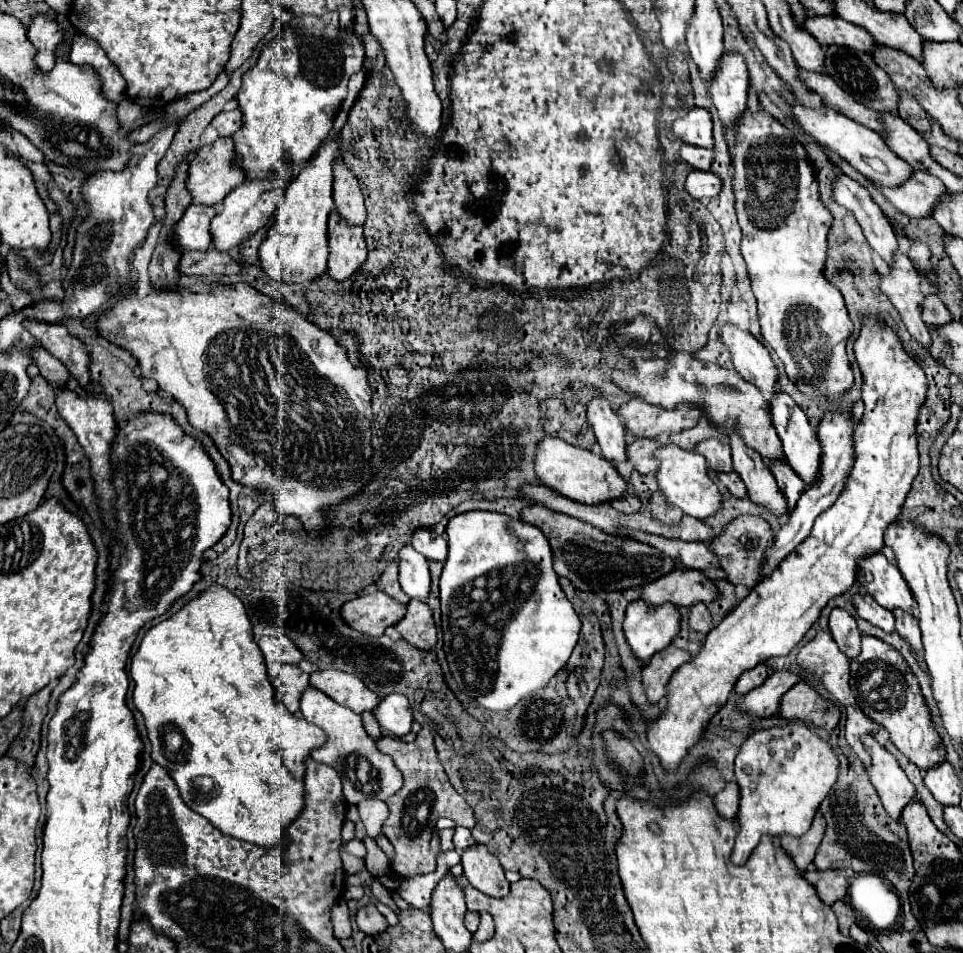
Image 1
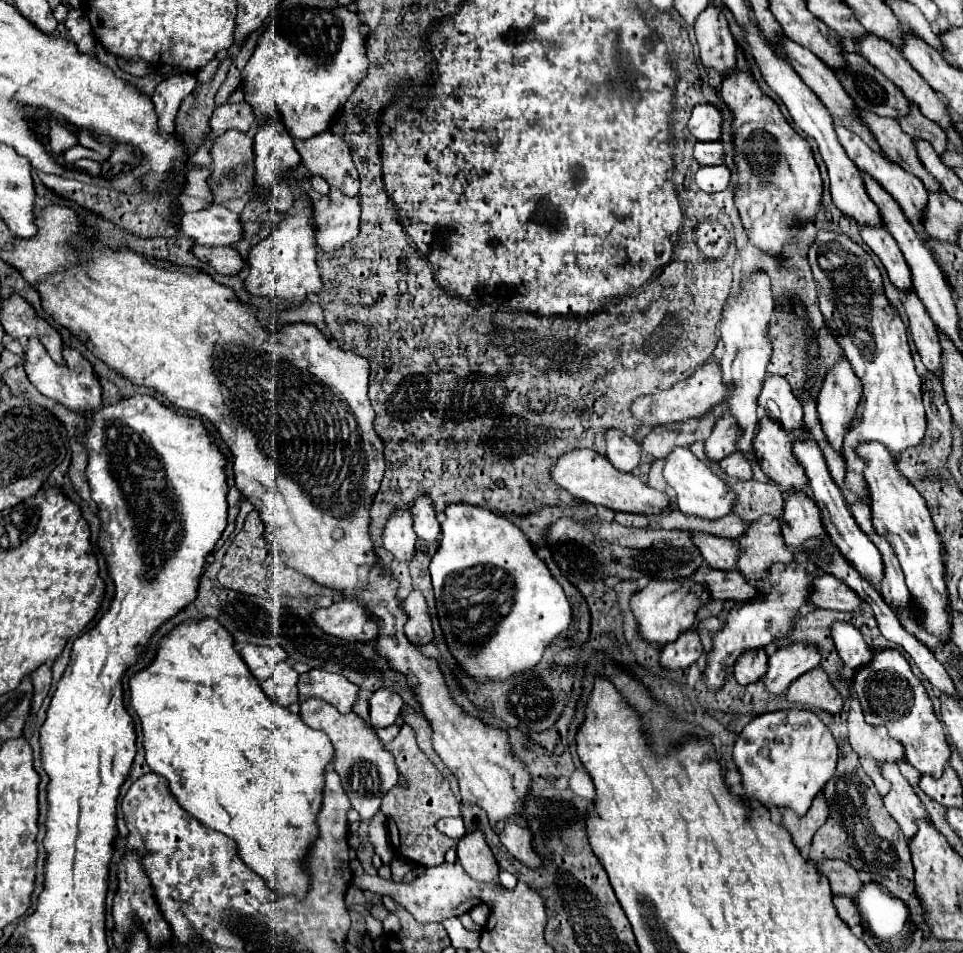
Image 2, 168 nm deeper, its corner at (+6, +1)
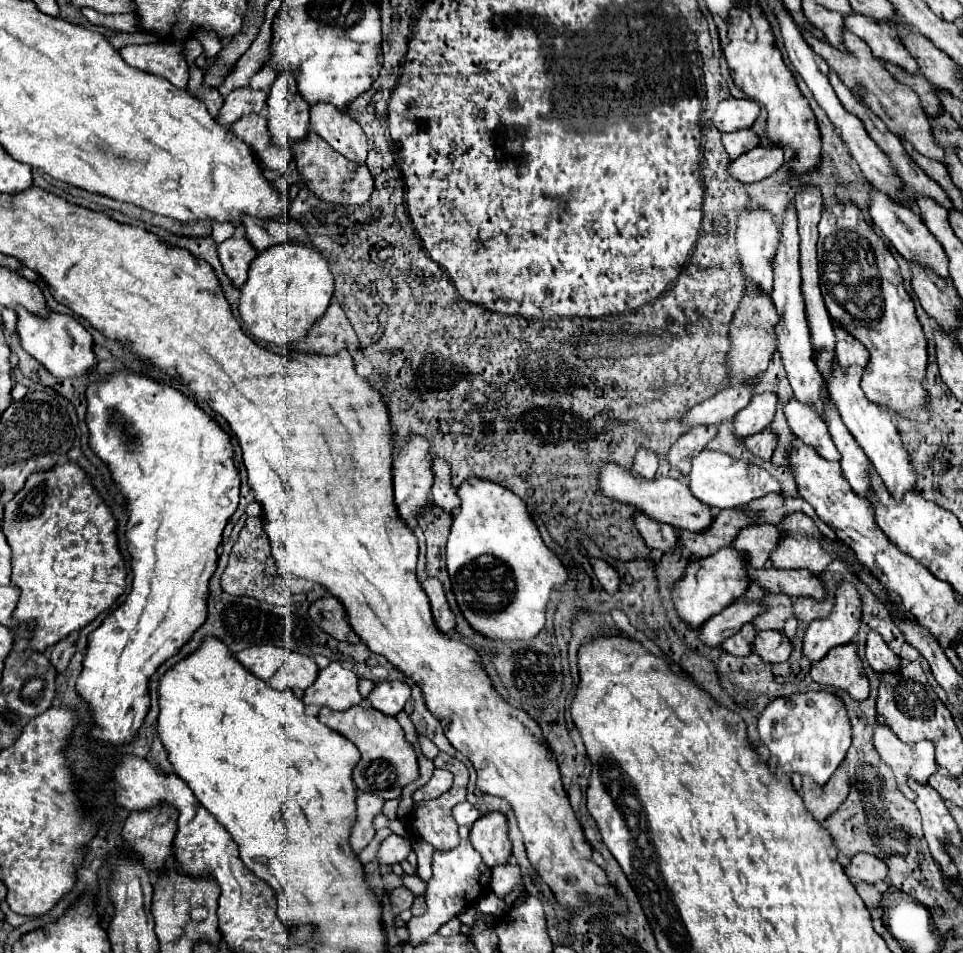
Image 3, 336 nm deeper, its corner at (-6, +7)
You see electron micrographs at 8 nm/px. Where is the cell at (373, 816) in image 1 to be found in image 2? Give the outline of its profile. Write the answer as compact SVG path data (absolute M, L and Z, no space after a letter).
M378 811L372 819L370 819L370 827L368 827L368 841L374 847L374 851L380 855L382 863L390 863L394 853L390 849L390 839L388 839L388 831L386 831L386 817Z

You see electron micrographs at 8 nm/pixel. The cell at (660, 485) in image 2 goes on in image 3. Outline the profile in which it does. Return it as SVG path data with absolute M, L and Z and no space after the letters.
M700 427L700 429L690 429L688 433L684 433L670 449L668 453L668 461L672 467L680 469L684 475L688 475L690 469L690 461L692 457L696 457L696 453L700 453L708 441L712 441L718 433L716 429L708 429L708 427Z

